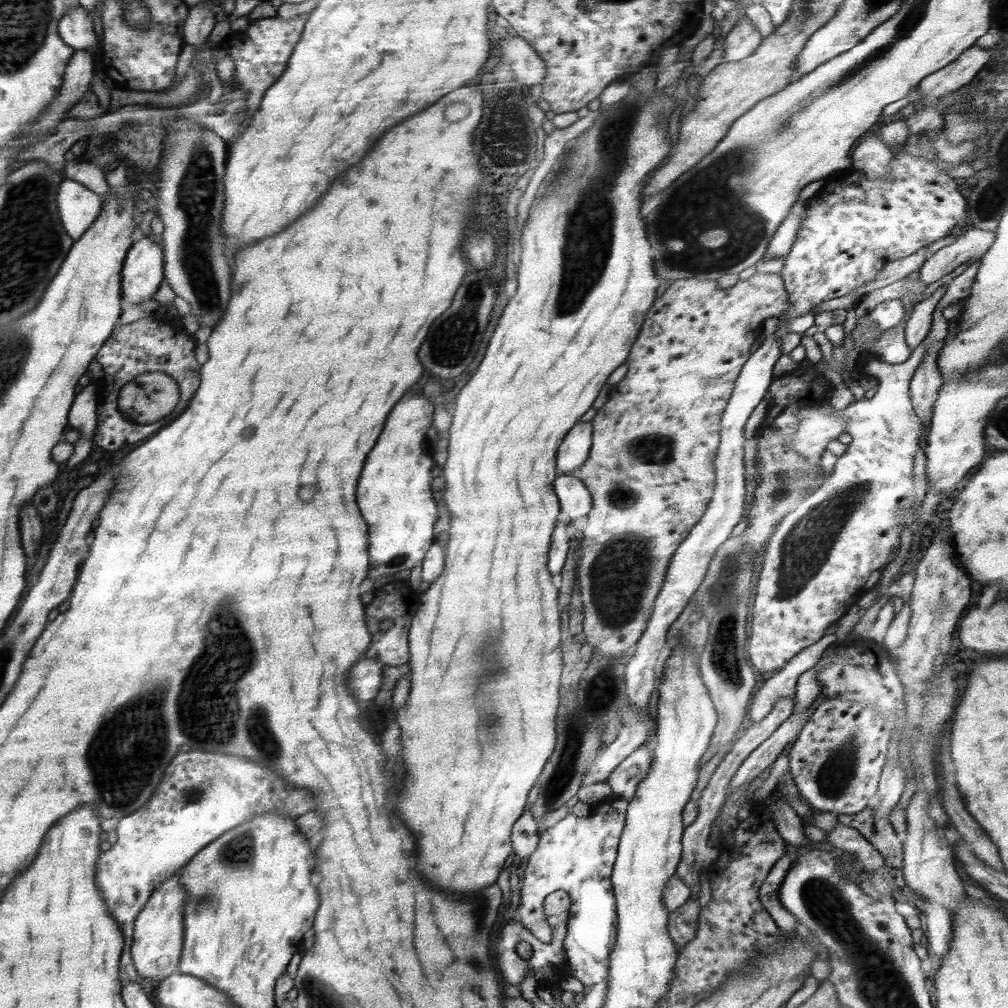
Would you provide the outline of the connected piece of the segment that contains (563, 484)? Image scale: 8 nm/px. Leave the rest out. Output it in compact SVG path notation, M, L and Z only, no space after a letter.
M570 473L561 474L556 478L553 488L560 504L560 516L557 521L564 527L570 523L573 526L575 521L586 517L592 509L590 492L578 477Z

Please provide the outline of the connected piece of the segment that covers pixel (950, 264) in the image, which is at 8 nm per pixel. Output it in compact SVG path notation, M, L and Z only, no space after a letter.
M976 227L966 231L958 236L951 245L944 246L934 252L922 264L919 268L918 284L924 288L932 282L940 280L967 260L971 258L980 260L982 256L985 256L985 252L993 244L995 238L995 232L977 229Z

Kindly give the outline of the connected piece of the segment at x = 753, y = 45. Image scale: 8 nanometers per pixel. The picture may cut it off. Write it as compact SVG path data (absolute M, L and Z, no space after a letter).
M742 17L728 32L723 48L722 63L742 60L750 56L763 43L763 37L756 28L750 23L750 20Z

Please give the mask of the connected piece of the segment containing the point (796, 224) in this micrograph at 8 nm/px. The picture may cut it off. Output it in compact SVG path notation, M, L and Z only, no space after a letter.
M801 205L793 206L788 216L782 220L774 236L768 243L768 248L766 249L766 253L764 253L766 260L770 260L770 258L782 258L782 256L785 257L790 252L796 240L796 233L800 229L802 211L803 208Z

